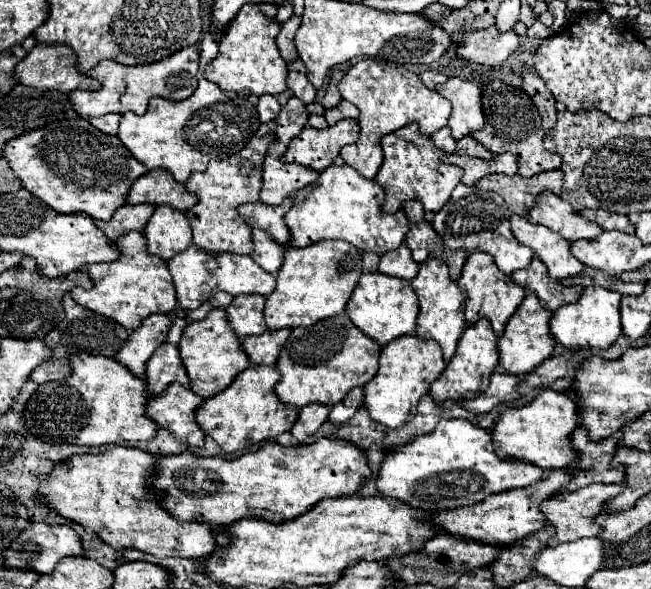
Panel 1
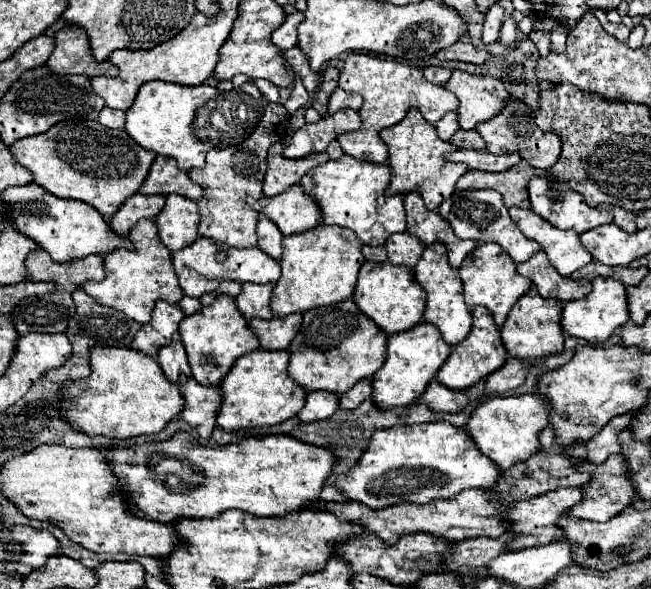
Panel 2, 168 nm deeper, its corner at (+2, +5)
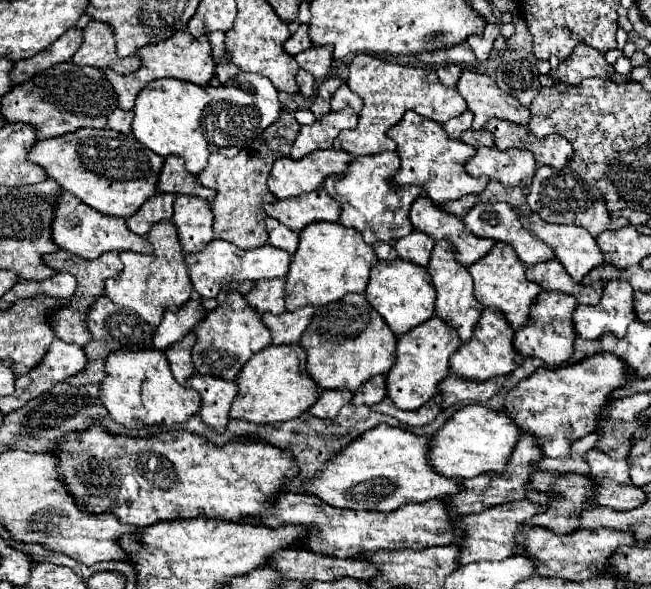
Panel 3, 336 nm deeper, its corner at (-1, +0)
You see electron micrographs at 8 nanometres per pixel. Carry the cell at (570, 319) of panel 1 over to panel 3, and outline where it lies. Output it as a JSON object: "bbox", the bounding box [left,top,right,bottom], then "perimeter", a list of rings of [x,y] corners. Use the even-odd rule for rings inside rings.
{"bbox":[573,280,633,340],"perimeter":[[[625,280],[607,282],[597,306],[579,304],[573,312],[575,330],[583,340],[599,340],[603,334],[621,338],[633,320],[633,288]]]}

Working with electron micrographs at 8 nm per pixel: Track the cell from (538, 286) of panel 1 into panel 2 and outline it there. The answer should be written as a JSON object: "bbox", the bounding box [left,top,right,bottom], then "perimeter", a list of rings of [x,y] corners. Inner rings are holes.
{"bbox":[518,251,592,301],"perimeter":[[[544,251],[536,253],[526,263],[518,263],[518,273],[528,277],[538,287],[542,297],[572,301],[572,299],[582,299],[592,291],[590,281],[574,281],[570,277],[562,277],[550,265]]]}

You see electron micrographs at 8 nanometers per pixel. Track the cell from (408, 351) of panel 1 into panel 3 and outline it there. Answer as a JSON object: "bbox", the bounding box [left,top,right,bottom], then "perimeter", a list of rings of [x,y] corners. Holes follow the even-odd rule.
{"bbox":[387,316,461,410],"perimeter":[[[435,316],[399,336],[397,360],[387,374],[387,396],[393,400],[393,404],[401,410],[417,410],[427,404],[435,396],[439,382],[449,374],[449,356],[455,354],[459,346],[461,340],[457,332]]]}

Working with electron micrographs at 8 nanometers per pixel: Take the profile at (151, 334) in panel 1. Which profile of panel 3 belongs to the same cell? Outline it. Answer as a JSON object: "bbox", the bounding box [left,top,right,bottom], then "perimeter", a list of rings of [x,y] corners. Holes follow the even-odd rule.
{"bbox":[153,300,205,350],"perimeter":[[[187,300],[179,312],[165,310],[161,324],[155,328],[153,334],[153,348],[167,350],[171,344],[179,342],[185,334],[189,334],[205,316],[201,300]]]}

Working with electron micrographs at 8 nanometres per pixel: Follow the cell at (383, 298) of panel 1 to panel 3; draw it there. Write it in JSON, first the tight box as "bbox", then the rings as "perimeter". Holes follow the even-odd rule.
{"bbox":[365,258,435,336],"perimeter":[[[401,258],[391,262],[377,262],[371,268],[371,278],[365,290],[365,298],[371,306],[375,306],[379,316],[387,322],[387,326],[397,336],[407,334],[415,326],[433,318],[433,310],[435,310],[435,290],[427,270],[423,266],[417,266]]]}

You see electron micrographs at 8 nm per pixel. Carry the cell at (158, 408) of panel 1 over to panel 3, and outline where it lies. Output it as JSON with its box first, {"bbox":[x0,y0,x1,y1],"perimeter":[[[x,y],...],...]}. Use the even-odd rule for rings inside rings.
{"bbox":[187,374,237,434],"perimeter":[[[193,374],[187,382],[193,390],[199,392],[201,396],[201,408],[199,408],[199,418],[205,426],[213,428],[215,432],[223,434],[229,422],[229,408],[231,402],[237,394],[235,382],[227,382],[221,378],[213,376],[201,376]]]}

